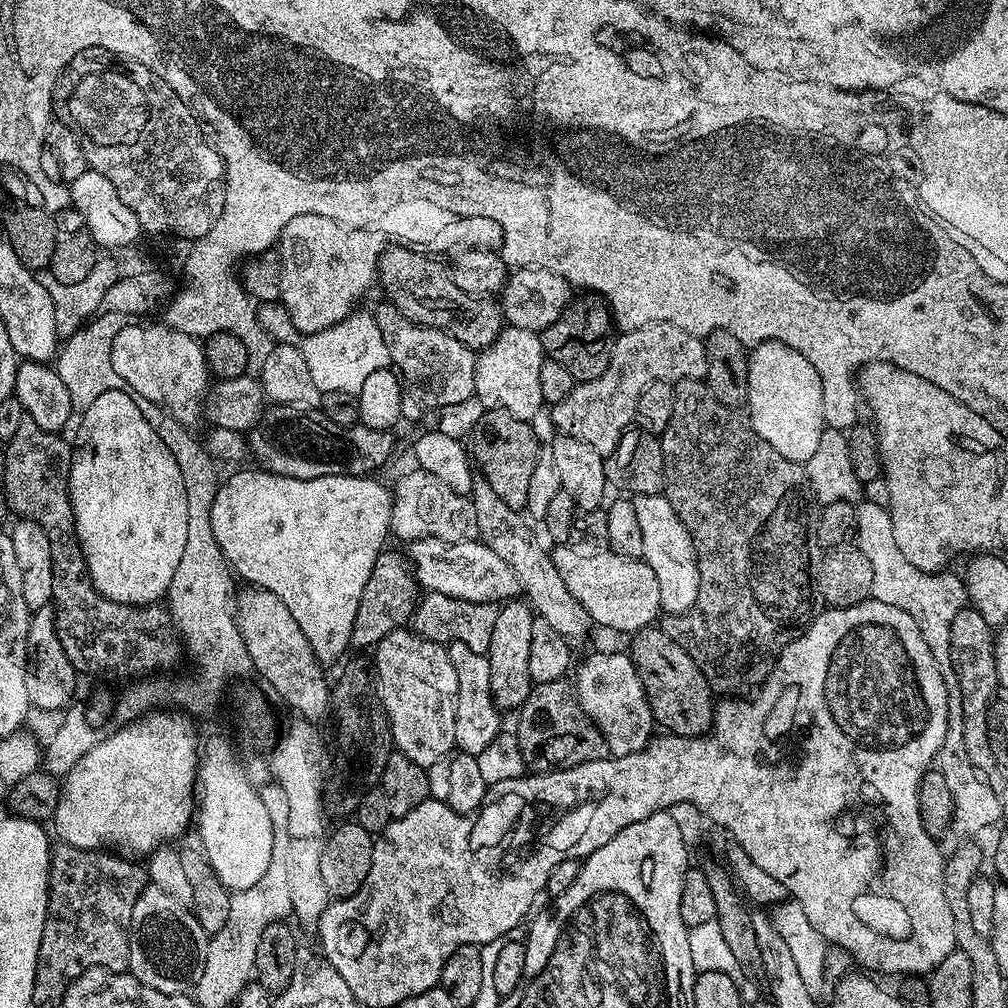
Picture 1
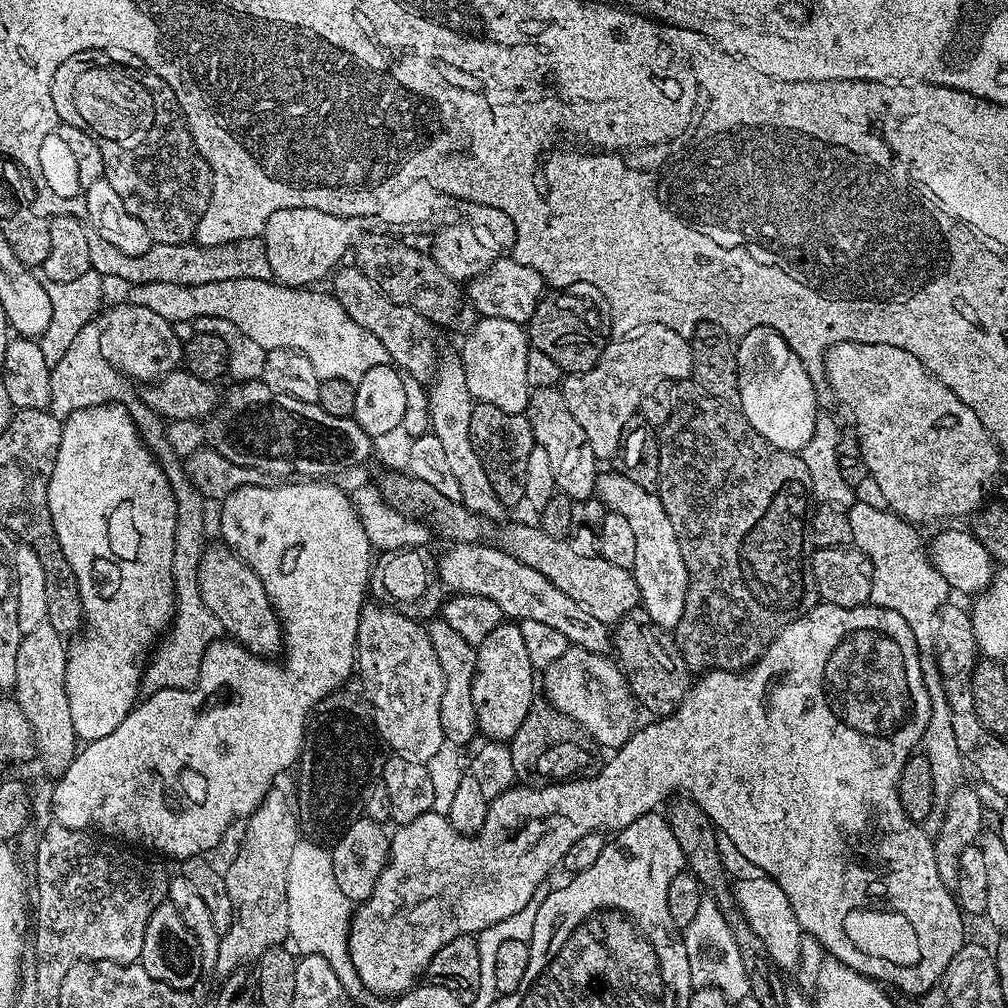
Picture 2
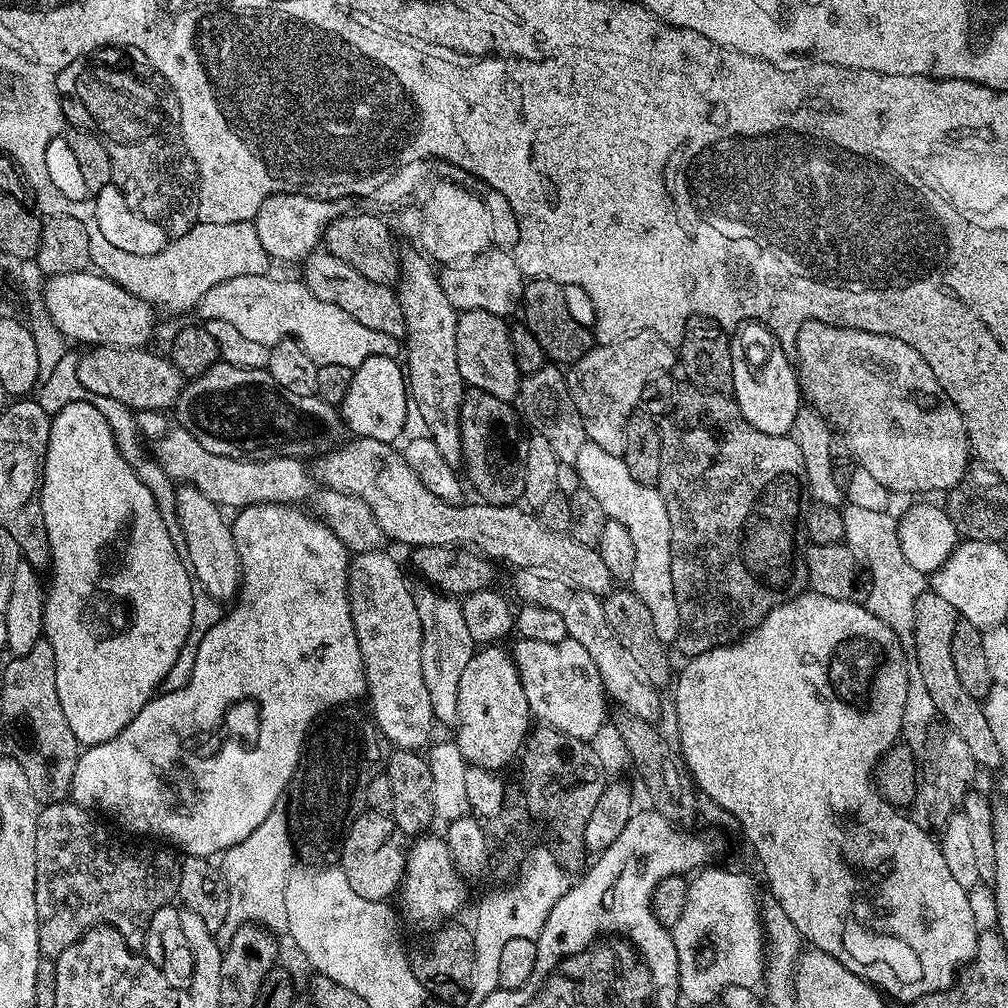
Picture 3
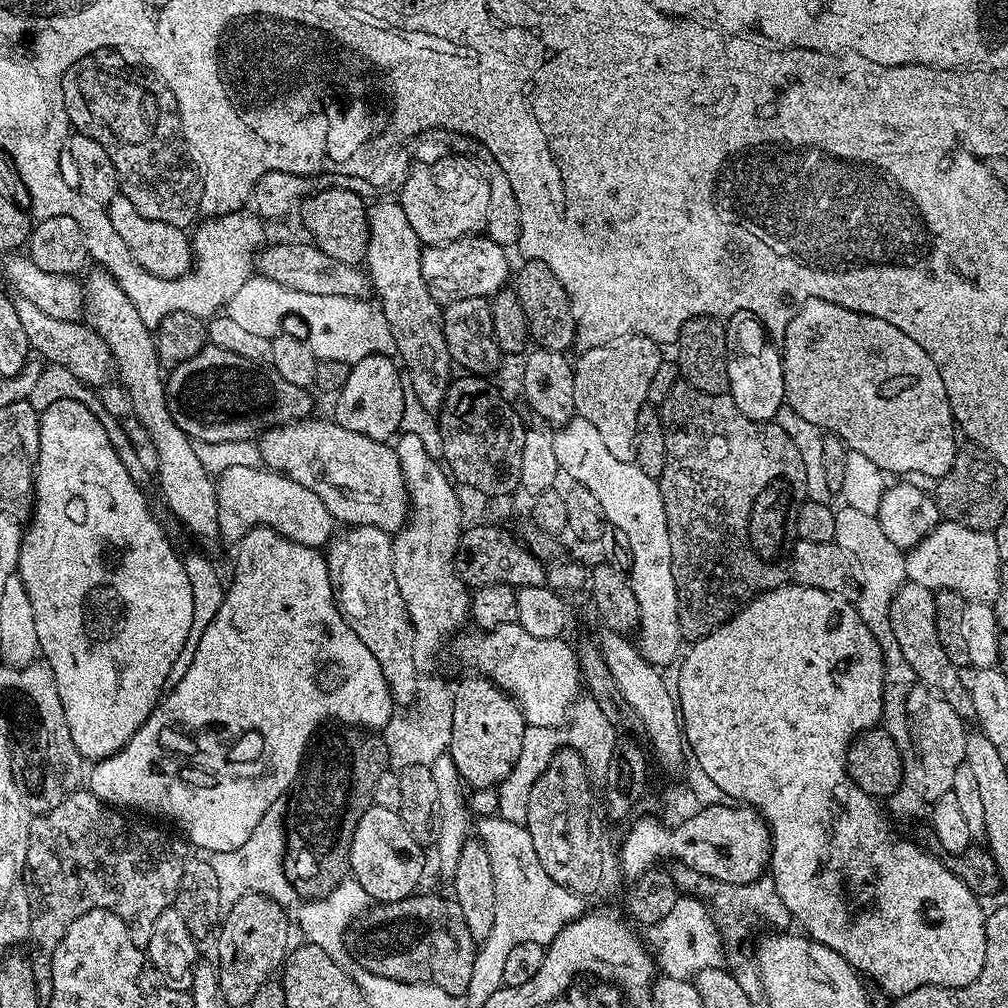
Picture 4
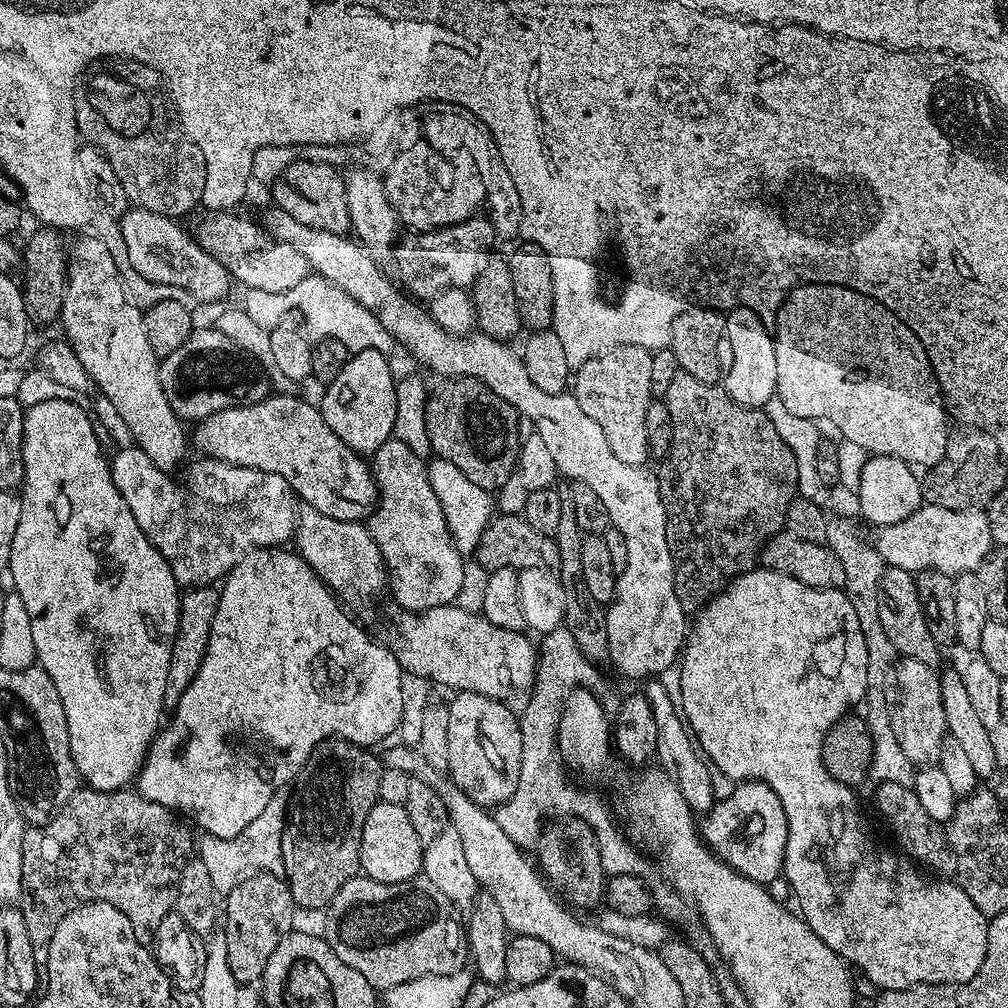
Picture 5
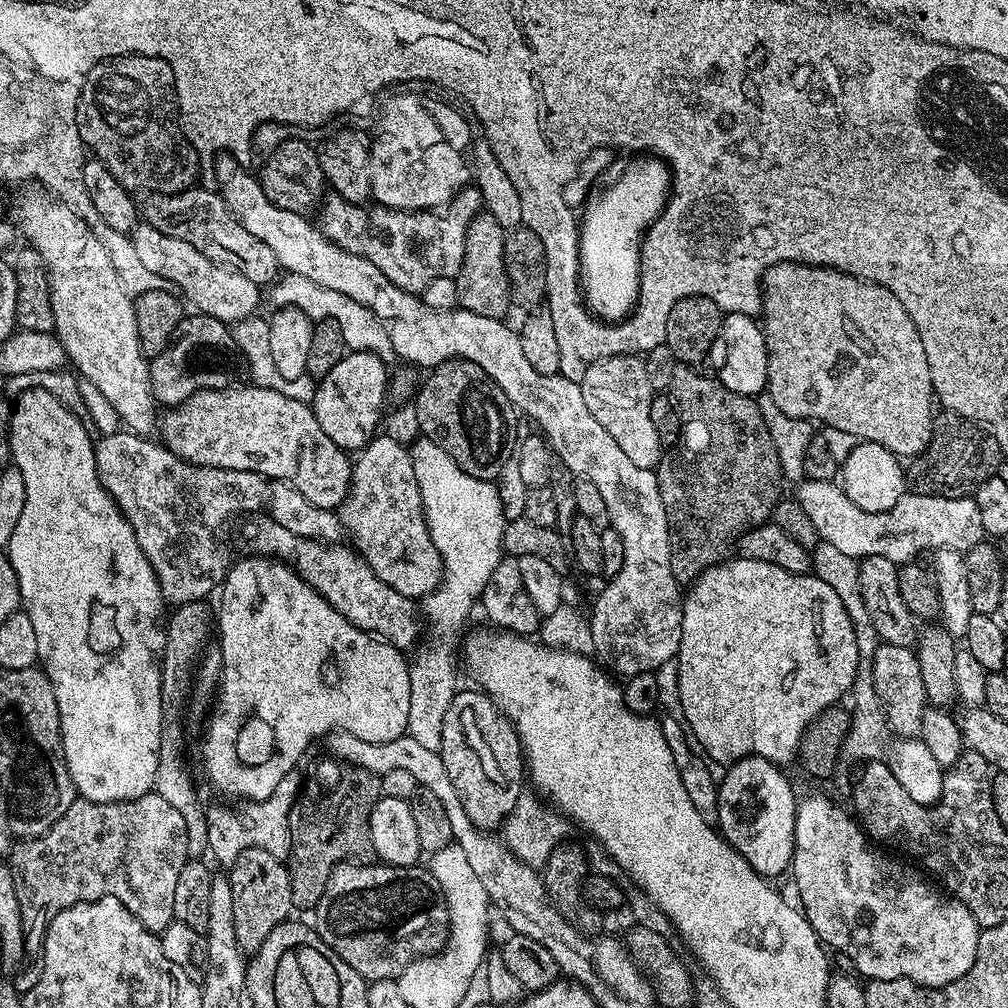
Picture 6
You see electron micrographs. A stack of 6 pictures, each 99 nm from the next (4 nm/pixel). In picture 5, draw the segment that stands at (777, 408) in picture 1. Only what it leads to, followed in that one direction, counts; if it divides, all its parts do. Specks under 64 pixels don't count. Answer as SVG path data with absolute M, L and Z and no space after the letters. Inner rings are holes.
M734 308L727 313L724 322L726 348L732 351L732 361L727 361L726 375L722 380L725 392L747 408L764 408L770 398L776 395L778 382L778 362L774 359L773 333L749 308Z

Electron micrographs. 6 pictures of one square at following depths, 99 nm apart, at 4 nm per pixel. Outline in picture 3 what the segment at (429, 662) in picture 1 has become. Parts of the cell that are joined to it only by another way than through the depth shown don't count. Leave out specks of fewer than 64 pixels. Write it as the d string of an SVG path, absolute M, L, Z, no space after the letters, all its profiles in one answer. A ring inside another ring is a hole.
M388 550L357 552L348 566L348 601L354 622L354 634L362 650L364 673L368 683L366 700L372 703L372 716L380 735L400 750L420 750L433 739L432 703L426 691L426 678L422 678L422 622L418 618L413 589L408 589L400 564Z

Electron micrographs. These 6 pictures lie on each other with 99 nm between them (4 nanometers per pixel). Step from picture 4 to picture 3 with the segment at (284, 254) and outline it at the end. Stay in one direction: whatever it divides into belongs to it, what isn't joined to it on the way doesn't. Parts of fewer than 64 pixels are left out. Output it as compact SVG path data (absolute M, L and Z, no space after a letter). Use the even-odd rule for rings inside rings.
M317 250L302 261L304 276L302 282L314 294L314 298L322 298L322 302L336 304L350 318L362 322L362 326L370 326L370 330L378 330L382 334L400 338L405 335L404 319L399 295L389 285L370 282L370 278L362 278L354 266L346 266L342 258L334 258L327 250Z

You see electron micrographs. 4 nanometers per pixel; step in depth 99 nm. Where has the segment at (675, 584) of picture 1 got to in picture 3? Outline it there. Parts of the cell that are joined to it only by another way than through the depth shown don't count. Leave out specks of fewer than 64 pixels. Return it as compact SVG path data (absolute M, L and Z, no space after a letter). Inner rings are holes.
M586 442L578 454L574 471L580 481L579 487L590 490L602 510L606 510L609 520L622 522L630 530L630 539L634 542L634 574L630 581L631 591L650 610L654 618L654 630L666 646L675 641L680 629L678 602L674 598L674 582L670 578L670 518L666 506L660 497L659 487L651 484L639 484L626 470L623 456L611 456L602 450L602 446Z

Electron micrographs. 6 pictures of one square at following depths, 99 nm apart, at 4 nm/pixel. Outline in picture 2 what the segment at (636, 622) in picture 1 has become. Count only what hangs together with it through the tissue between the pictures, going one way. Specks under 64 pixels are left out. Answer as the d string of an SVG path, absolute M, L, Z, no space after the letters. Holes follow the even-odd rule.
M535 523L510 525L506 550L518 558L518 562L534 566L538 574L550 578L550 582L554 582L562 594L570 594L570 598L574 598L578 606L590 610L598 622L615 626L625 614L640 604L640 591L629 569L614 566L614 562L606 562L606 558L599 554L574 554L567 540L550 538L550 534L546 534Z

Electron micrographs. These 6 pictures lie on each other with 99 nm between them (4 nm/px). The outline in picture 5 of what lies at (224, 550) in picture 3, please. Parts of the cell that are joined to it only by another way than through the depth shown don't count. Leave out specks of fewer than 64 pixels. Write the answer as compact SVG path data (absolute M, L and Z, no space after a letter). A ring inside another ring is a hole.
M95 234L81 236L84 237L77 242L76 249L71 249L70 263L66 269L64 301L59 318L59 323L64 324L64 336L79 362L85 367L86 374L96 383L99 393L114 402L119 416L130 429L135 447L142 449L159 468L176 470L172 468L185 463L184 451L190 448L190 442L186 437L185 425L176 417L174 410L170 410L170 402L166 402L166 394L160 381L158 358L154 350L150 350L150 338L146 338L144 313L129 303L118 266L110 250L106 250L106 242L102 242Z

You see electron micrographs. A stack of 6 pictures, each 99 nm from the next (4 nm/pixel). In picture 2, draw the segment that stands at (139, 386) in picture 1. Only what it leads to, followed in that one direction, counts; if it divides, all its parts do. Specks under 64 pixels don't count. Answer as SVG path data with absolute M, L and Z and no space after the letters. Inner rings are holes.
M131 302L120 304L108 316L108 321L103 321L100 330L100 349L106 358L109 366L116 369L120 376L140 380L139 382L151 382L161 374L167 374L181 367L184 358L184 344L182 336L175 332L174 324L162 318L159 314L154 314L153 310L148 310L145 306L136 305Z

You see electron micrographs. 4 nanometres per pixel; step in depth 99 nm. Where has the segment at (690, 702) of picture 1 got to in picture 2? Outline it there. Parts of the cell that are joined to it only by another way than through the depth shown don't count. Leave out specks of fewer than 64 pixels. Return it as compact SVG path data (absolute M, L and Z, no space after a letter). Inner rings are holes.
M643 607L630 610L614 628L614 652L618 663L628 678L628 685L636 697L637 705L656 718L670 716L686 698L694 683L693 673L682 654L676 648L675 639L665 629L660 628L646 614Z

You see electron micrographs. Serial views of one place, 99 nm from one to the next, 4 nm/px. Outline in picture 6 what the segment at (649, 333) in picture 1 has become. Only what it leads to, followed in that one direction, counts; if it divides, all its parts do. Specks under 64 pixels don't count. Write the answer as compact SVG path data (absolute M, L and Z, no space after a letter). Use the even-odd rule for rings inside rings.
M636 354L603 356L589 364L586 374L578 383L590 414L594 414L602 430L618 442L622 454L626 454L634 466L655 469L660 463L662 445L654 430L654 422L650 422L650 402L654 393L650 381L646 379L643 359Z

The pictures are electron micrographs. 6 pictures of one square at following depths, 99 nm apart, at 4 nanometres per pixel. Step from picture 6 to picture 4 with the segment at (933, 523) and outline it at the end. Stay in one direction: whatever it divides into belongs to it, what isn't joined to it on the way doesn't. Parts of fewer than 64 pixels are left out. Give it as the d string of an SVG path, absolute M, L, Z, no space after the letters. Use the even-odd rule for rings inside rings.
M944 520L919 540L915 548L907 549L904 565L911 583L933 590L945 588L958 593L968 602L988 602L998 594L1002 561L998 554L998 542L992 532L970 530L970 526Z

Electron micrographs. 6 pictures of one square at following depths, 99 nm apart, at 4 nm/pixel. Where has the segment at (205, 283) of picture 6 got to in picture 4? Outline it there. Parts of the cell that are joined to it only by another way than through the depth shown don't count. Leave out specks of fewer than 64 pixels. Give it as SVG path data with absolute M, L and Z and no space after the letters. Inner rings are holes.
M117 194L106 206L110 222L114 222L114 230L118 230L122 242L130 250L140 267L160 279L176 280L180 275L192 271L194 265L193 247L189 233L178 226L170 226L166 222L154 222L154 218L146 218L134 210L130 198Z

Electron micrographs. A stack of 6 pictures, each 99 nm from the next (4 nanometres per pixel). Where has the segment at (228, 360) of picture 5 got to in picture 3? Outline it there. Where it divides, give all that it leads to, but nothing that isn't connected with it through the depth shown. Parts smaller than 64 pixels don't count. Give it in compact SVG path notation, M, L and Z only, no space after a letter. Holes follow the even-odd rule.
M227 362L212 364L201 376L193 376L185 383L176 399L175 412L179 426L188 430L206 450L232 459L315 458L339 448L346 440L344 421L333 405L322 402L315 394L290 394L290 390L282 390L270 378L267 368L243 368Z

